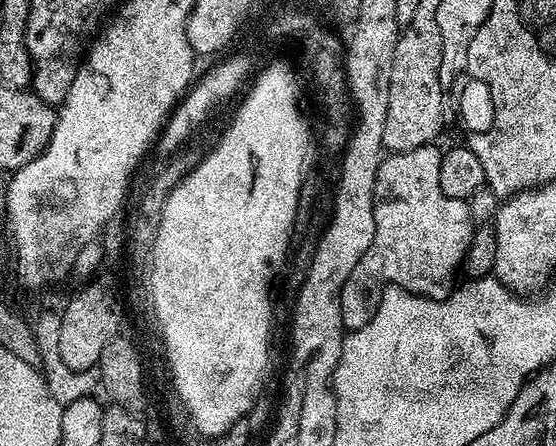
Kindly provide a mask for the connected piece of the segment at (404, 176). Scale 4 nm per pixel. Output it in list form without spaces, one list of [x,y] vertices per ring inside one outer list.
[[[433,144],[417,146],[414,150],[398,150],[390,153],[390,158],[389,155],[382,157],[381,164],[377,169],[378,180],[376,181],[376,189],[374,191],[375,214],[373,216],[377,223],[377,236],[375,240],[372,241],[368,254],[365,254],[365,258],[359,261],[357,268],[353,271],[352,277],[349,278],[348,285],[345,286],[345,289],[341,292],[341,324],[346,331],[352,332],[358,330],[363,324],[369,322],[373,315],[373,303],[377,292],[376,288],[382,279],[390,278],[394,281],[404,283],[404,287],[410,290],[412,294],[420,294],[423,298],[435,298],[440,300],[446,297],[447,289],[445,290],[445,285],[452,280],[453,273],[455,273],[456,270],[458,273],[458,271],[462,269],[465,253],[467,252],[469,241],[475,229],[475,223],[471,218],[469,204],[466,199],[447,196],[443,192],[443,188],[439,188],[439,164],[441,163],[442,151],[440,149],[436,150],[435,147],[436,145]]]

